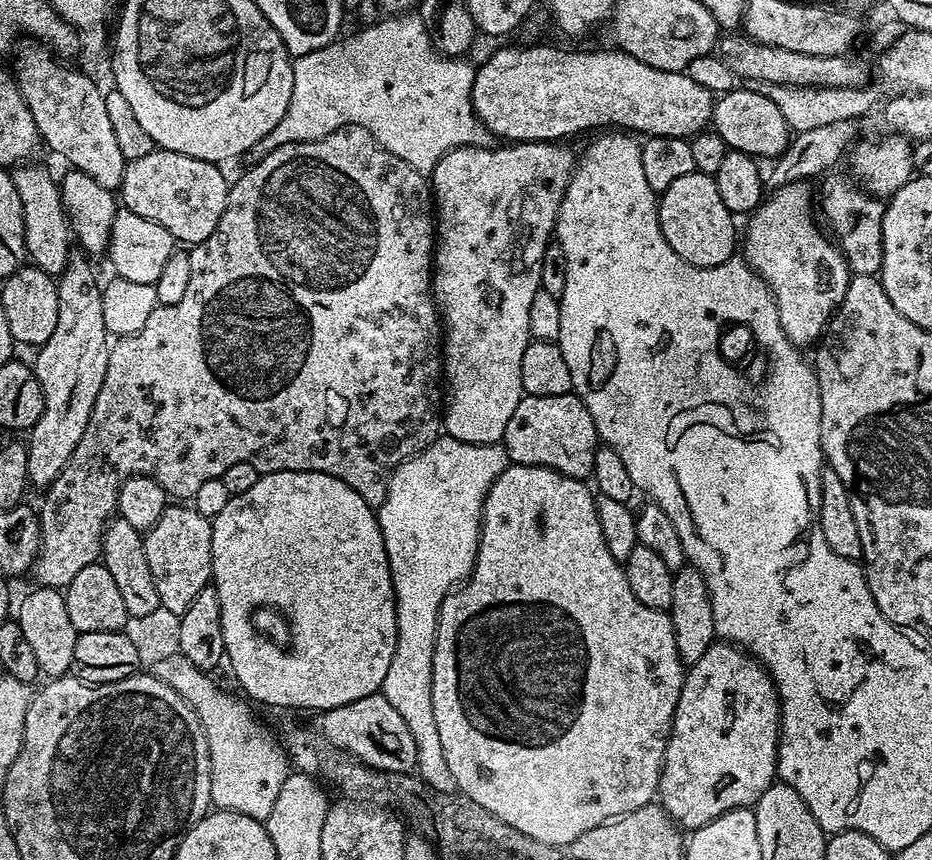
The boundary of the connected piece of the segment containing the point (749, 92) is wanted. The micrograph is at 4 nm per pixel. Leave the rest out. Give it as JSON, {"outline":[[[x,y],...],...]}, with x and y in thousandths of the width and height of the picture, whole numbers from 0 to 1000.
{"outline":[[[790,100],[776,108],[764,122],[762,144],[784,176],[799,177],[802,181],[832,184],[838,181],[848,166],[848,150],[839,129],[822,110],[811,108],[804,100]]]}

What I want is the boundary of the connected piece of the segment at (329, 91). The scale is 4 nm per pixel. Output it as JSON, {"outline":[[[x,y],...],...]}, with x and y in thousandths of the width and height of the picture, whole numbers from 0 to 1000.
{"outline":[[[421,16],[415,20],[417,23],[411,23],[411,21],[405,22],[402,26],[396,27],[394,30],[391,30],[391,34],[387,37],[382,37],[379,42],[370,41],[368,44],[362,45],[359,49],[355,51],[351,51],[350,53],[345,53],[341,58],[333,58],[333,63],[324,63],[323,65],[317,66],[313,72],[313,85],[315,86],[315,105],[311,105],[311,123],[307,123],[307,133],[303,133],[303,142],[298,142],[298,147],[294,147],[294,151],[290,151],[290,156],[285,156],[285,160],[281,160],[271,172],[268,173],[267,177],[264,178],[264,186],[267,192],[273,192],[278,188],[281,184],[285,184],[285,179],[290,179],[297,172],[298,170],[303,170],[304,167],[315,167],[323,163],[344,163],[350,156],[354,156],[358,151],[363,151],[364,149],[368,149],[370,144],[379,144],[380,147],[388,147],[393,151],[397,151],[397,156],[403,164],[407,165],[414,174],[418,174],[418,179],[423,179],[427,184],[431,184],[431,188],[436,188],[440,193],[444,193],[444,198],[448,198],[450,200],[454,200],[456,202],[461,202],[466,198],[466,193],[469,188],[476,183],[483,174],[487,174],[488,172],[505,172],[508,170],[524,170],[529,166],[530,159],[527,153],[525,153],[524,149],[515,138],[511,136],[511,129],[506,126],[506,101],[509,100],[509,91],[511,90],[512,76],[510,73],[505,74],[505,69],[502,67],[490,67],[487,65],[476,65],[473,60],[468,57],[464,52],[464,45],[459,43],[459,36],[457,35],[457,30],[451,23],[450,17],[446,16]]]}

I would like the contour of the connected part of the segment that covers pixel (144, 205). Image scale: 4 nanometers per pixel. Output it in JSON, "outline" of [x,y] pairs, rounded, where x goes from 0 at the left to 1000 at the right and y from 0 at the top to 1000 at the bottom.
{"outline":[[[167,172],[153,184],[144,184],[133,192],[127,233],[170,263],[178,263],[187,278],[197,286],[216,284],[234,263],[238,244],[242,244],[247,209],[236,201],[237,192],[225,186],[204,184],[200,179]]]}

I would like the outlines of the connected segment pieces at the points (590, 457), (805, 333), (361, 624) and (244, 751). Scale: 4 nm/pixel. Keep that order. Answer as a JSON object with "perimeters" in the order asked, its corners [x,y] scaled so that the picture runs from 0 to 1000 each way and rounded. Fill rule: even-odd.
{"perimeters":[[[[563,458],[543,491],[540,509],[548,538],[589,544],[617,558],[630,559],[637,547],[642,508],[633,477],[616,458],[582,463]]],[[[853,212],[841,214],[832,220],[811,242],[810,247],[802,252],[803,271],[799,274],[797,271],[796,274],[796,301],[824,329],[825,337],[833,347],[835,370],[843,384],[843,393],[848,393],[848,398],[855,402],[874,401],[884,390],[888,373],[893,371],[897,359],[901,357],[912,324],[910,307],[906,302],[906,297],[886,273],[885,266],[881,264],[878,256],[878,262],[876,262],[876,256],[871,252],[873,223],[872,220],[870,223],[867,217],[866,213]]],[[[284,549],[277,560],[273,560],[273,565],[268,565],[268,570],[264,570],[264,574],[247,577],[238,595],[230,602],[230,659],[226,678],[232,685],[234,700],[238,705],[238,742],[242,772],[249,776],[249,781],[258,794],[256,803],[267,815],[276,814],[277,817],[289,819],[292,823],[347,826],[371,821],[384,812],[402,809],[411,801],[414,779],[418,779],[418,767],[423,765],[423,753],[427,742],[425,691],[405,597],[395,587],[393,579],[388,579],[388,574],[371,565],[371,560],[354,551],[340,549]],[[288,706],[297,707],[309,720],[309,730],[313,734],[313,758],[291,749],[281,736],[275,735],[274,728],[270,727],[270,715],[274,714],[275,707]]],[[[192,756],[182,760],[182,765],[174,765],[173,769],[161,773],[161,781],[178,798],[188,802],[202,817],[204,826],[208,826],[212,840],[219,845],[221,863],[225,872],[227,935],[241,944],[254,944],[280,956],[286,955],[290,942],[294,942],[294,933],[297,930],[299,921],[303,920],[303,909],[307,909],[311,897],[311,885],[304,864],[297,857],[295,860],[275,838],[274,830],[266,824],[268,819],[265,813],[259,812],[256,808],[253,808],[254,810],[248,809],[242,801],[235,800],[226,791],[229,787],[224,783],[219,781],[212,774],[208,774],[208,770],[204,770],[204,765],[200,765]]]]}

